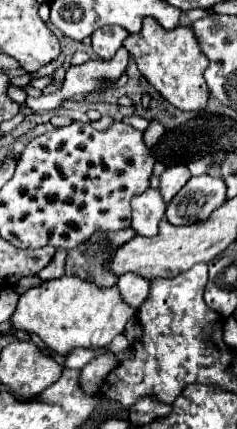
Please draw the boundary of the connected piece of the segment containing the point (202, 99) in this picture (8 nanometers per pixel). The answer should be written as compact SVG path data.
M143 18L143 28L139 34L131 34L123 46L135 58L139 72L147 82L165 96L173 106L181 110L201 110L207 104L209 88L205 84L203 72L207 68L207 58L199 50L199 42L191 26L177 26L175 30L163 30L155 18Z

